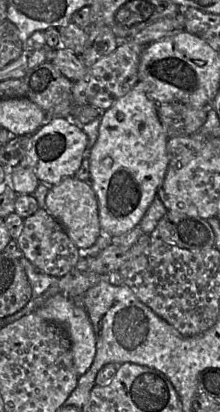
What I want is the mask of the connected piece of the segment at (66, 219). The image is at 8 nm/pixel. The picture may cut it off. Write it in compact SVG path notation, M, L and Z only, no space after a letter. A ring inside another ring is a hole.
M69 177L52 186L47 193L45 209L62 225L79 250L91 247L101 232L98 201L90 182Z

